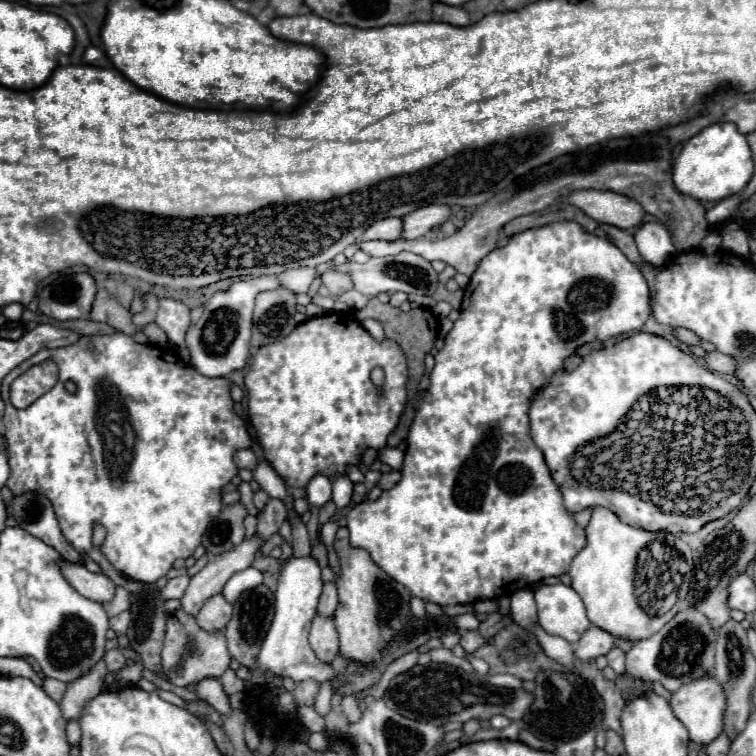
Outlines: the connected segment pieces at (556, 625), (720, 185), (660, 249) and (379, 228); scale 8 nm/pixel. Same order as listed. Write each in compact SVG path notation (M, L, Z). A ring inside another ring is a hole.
M538 586L534 598L538 606L538 624L548 634L574 644L590 628L586 606L572 586Z
M710 124L700 134L690 138L672 164L672 180L680 194L696 198L702 206L712 206L722 198L734 196L750 182L754 174L752 152L744 134L736 130L734 124Z
M650 220L636 228L634 240L638 244L638 250L642 258L652 266L664 266L674 256L672 246L672 234L666 222Z
M384 218L374 222L364 234L362 240L400 240L402 238L402 218Z

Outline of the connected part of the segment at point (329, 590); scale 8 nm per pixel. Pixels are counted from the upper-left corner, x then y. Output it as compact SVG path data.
M326 582L324 584L324 592L320 596L320 602L318 602L318 614L322 618L332 618L334 612L336 612L336 606L338 606L336 584L334 582Z

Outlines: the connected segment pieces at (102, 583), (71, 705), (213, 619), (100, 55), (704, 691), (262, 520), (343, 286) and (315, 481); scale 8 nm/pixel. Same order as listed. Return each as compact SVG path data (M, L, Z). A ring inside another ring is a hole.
M64 562L62 564L62 572L64 572L64 578L88 600L94 600L94 602L100 602L100 604L106 604L114 598L116 594L116 586L110 578L106 578L104 574L92 574L88 572L84 566L80 564L68 564Z
M100 660L86 676L74 680L72 684L68 684L68 690L60 702L62 714L64 718L70 720L80 720L84 706L96 698L104 686L104 678L106 678L106 664Z
M216 594L202 606L196 616L196 624L202 630L208 630L208 634L214 634L216 630L224 632L228 618L232 618L232 604L228 604L222 594Z
M96 46L86 48L86 52L84 52L84 62L90 64L90 66L100 66L100 68L104 68L104 66L112 66L110 60L106 58L106 54L104 54L100 48L96 48Z
M708 674L708 676L700 678L700 680L684 684L676 694L672 694L670 706L672 706L674 714L676 714L676 718L686 726L692 742L696 742L700 746L706 746L706 744L710 744L712 740L716 740L720 736L720 732L722 732L722 712L724 712L724 706L726 706L726 696L724 696L720 684L714 680L712 674Z
M270 498L258 518L258 532L256 532L258 538L262 542L266 542L272 534L276 534L280 530L284 520L286 520L286 506L280 500Z
M324 272L320 276L322 280L322 286L326 288L326 292L330 296L340 296L342 292L350 290L352 288L352 280L348 274L340 274L340 272Z
M322 474L314 476L306 486L306 498L308 498L308 504L314 508L324 506L326 502L332 500L332 482Z

